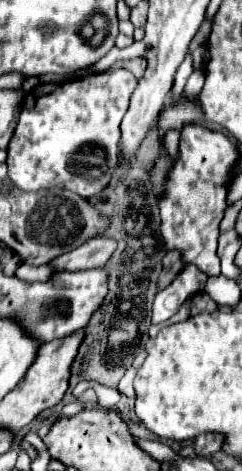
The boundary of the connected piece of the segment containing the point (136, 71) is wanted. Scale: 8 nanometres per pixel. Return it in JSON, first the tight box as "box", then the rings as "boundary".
{"box":[113,59,145,79],"boundary":[[[131,59],[131,61],[119,61],[115,63],[113,67],[125,67],[129,69],[137,79],[143,77],[143,71],[145,71],[145,59]]]}

